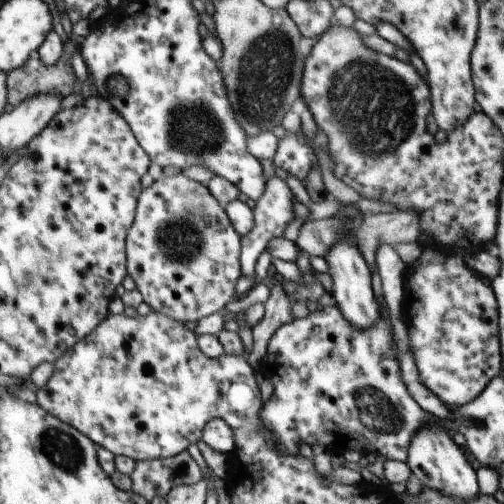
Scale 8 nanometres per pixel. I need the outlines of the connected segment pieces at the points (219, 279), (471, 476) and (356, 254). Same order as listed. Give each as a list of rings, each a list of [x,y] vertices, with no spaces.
[[[182,173],[171,178],[162,176],[152,186],[142,190],[125,248],[127,275],[136,283],[143,302],[152,311],[185,324],[199,322],[237,299],[235,286],[241,277],[241,236],[235,232],[225,208],[210,195],[208,188]]]
[[[430,424],[413,436],[405,462],[422,486],[432,488],[443,496],[468,502],[478,497],[480,492],[477,484],[477,466],[465,457],[465,453],[466,449],[454,443],[450,432],[439,425]]]
[[[339,239],[327,250],[324,258],[328,263],[328,274],[334,283],[331,294],[336,299],[341,314],[358,329],[372,327],[380,320],[380,312],[371,286],[371,273],[357,244],[350,239]]]

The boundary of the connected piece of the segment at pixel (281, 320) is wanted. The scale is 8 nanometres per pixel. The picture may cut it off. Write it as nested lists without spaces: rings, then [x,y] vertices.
[[[284,282],[276,284],[270,290],[270,297],[265,303],[264,317],[254,325],[253,348],[247,356],[247,361],[256,372],[261,372],[261,364],[267,352],[267,345],[274,332],[283,325],[294,320],[291,314],[291,303],[286,295]]]

